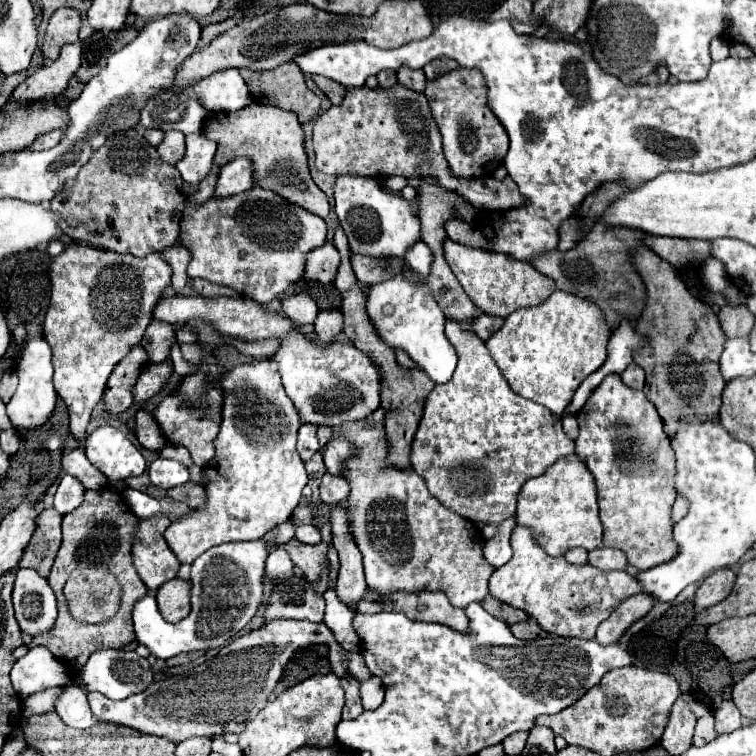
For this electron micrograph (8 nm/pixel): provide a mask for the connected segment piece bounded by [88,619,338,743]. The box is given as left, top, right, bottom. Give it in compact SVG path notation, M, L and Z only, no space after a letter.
M280 619L246 633L218 651L216 657L190 669L184 675L168 677L152 683L146 691L130 695L122 701L110 701L100 693L88 693L94 717L118 725L132 727L146 735L166 737L172 743L190 737L222 737L226 733L242 733L246 723L266 707L288 659L300 647L324 643L336 647L332 631L324 623Z

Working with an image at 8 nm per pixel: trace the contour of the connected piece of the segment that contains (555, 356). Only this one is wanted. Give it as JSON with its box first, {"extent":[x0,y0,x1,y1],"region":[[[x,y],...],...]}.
{"extent":[486,291,610,415],"region":[[[554,291],[542,305],[510,313],[502,329],[486,341],[486,347],[518,395],[562,415],[580,383],[606,361],[608,339],[610,329],[594,303],[566,291]]]}

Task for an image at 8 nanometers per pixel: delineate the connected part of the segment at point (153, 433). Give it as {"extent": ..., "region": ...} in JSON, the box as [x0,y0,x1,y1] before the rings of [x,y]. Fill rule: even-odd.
{"extent":[134,407,166,451],"region":[[[142,407],[134,415],[134,433],[138,443],[148,451],[160,451],[166,445],[166,437],[162,435],[162,429],[158,427],[152,413],[144,411]]]}

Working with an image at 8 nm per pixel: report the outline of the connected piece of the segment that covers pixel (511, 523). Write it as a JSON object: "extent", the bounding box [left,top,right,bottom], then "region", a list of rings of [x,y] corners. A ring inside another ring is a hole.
{"extent":[484,517,516,567],"region":[[[510,517],[504,523],[498,525],[498,533],[494,539],[484,543],[484,557],[492,567],[502,567],[504,563],[510,561],[512,557],[512,547],[510,547],[510,533],[516,527],[516,519]]]}

